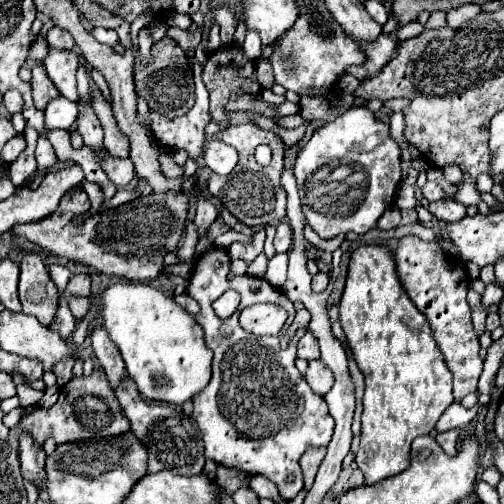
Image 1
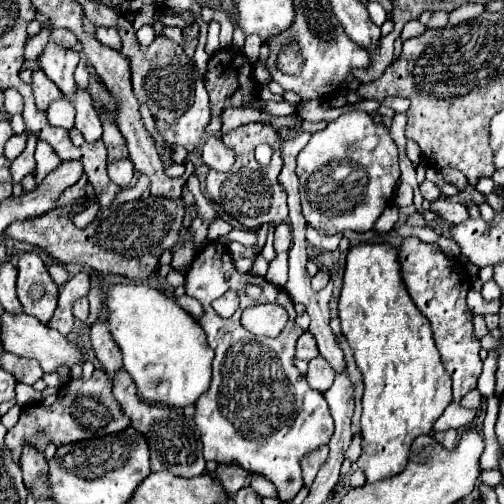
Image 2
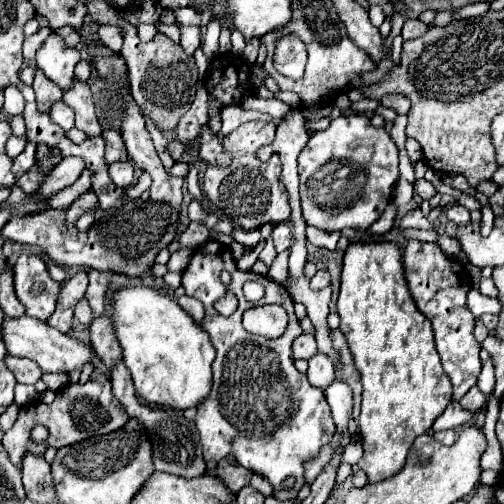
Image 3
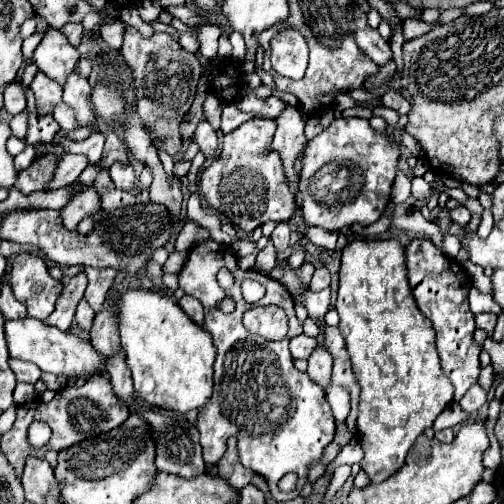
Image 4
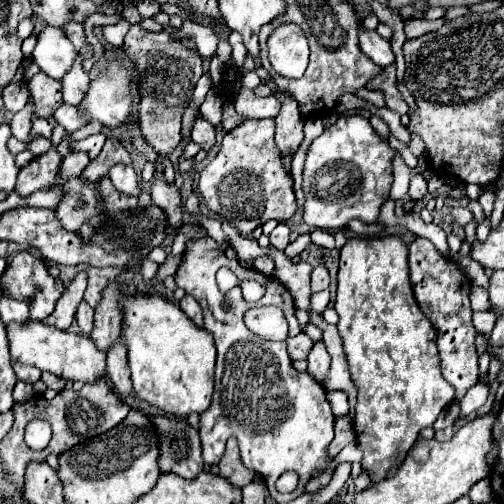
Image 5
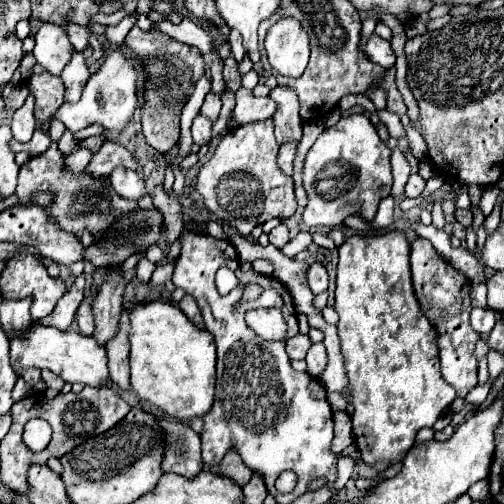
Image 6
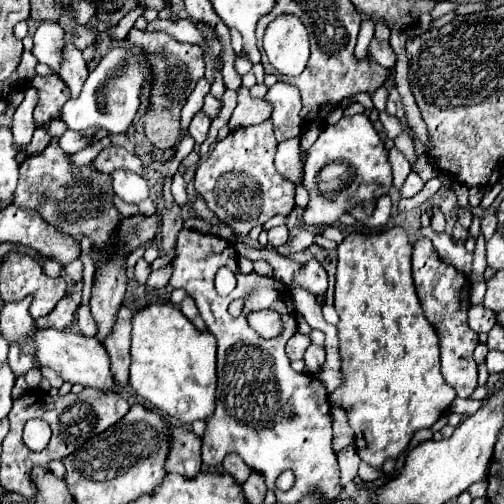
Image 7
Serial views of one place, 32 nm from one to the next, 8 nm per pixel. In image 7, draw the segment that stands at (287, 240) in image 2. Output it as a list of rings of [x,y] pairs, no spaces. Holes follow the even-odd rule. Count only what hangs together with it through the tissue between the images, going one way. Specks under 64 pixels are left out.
[[[276,226],[276,228],[272,228],[272,230],[268,232],[268,240],[270,240],[270,244],[272,244],[274,248],[286,244],[286,240],[288,240],[288,228],[286,228],[286,226]]]

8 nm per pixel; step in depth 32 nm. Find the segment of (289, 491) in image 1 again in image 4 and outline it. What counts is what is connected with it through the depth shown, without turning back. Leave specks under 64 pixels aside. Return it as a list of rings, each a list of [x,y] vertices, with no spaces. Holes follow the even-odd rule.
[[[212,238],[196,244],[190,250],[188,262],[180,272],[180,288],[202,302],[206,312],[202,328],[212,334],[212,342],[218,350],[214,362],[214,392],[208,404],[198,410],[196,418],[200,444],[204,448],[204,462],[216,464],[228,448],[228,438],[234,436],[238,440],[236,446],[242,466],[268,480],[270,496],[274,500],[296,498],[306,484],[308,466],[314,464],[322,456],[324,446],[334,440],[336,424],[332,420],[332,410],[328,408],[324,390],[312,384],[312,380],[308,380],[308,374],[302,374],[292,366],[294,362],[288,344],[290,338],[302,334],[302,324],[295,315],[294,298],[278,280],[272,280],[270,276],[264,276],[260,272],[238,268],[232,246],[218,244]],[[220,268],[228,268],[236,280],[234,286],[226,292],[226,296],[232,296],[236,300],[236,310],[232,314],[224,314],[216,308],[216,304],[222,300],[222,288],[216,280]],[[246,278],[258,280],[266,288],[266,296],[258,302],[258,306],[278,304],[286,310],[290,330],[284,340],[268,342],[262,336],[246,332],[246,328],[242,326],[242,314],[254,306],[242,298],[240,284]],[[288,472],[294,472],[298,476],[298,484],[292,492],[280,492],[278,480]]]

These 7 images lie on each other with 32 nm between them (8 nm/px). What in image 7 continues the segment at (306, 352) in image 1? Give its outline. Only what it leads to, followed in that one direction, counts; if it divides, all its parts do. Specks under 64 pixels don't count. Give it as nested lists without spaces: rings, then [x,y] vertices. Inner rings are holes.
[[[296,332],[286,344],[286,354],[288,354],[290,360],[302,360],[302,356],[304,356],[308,346],[310,346],[310,338],[300,334],[300,332]]]

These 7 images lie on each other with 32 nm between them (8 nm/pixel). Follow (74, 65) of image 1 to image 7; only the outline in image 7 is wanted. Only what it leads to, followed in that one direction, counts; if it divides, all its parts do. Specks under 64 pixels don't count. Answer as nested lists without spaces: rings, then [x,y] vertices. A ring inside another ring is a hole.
[[[42,22],[42,26],[34,34],[32,54],[38,58],[40,64],[46,64],[52,68],[52,72],[58,72],[64,60],[64,46],[64,30],[56,22]]]

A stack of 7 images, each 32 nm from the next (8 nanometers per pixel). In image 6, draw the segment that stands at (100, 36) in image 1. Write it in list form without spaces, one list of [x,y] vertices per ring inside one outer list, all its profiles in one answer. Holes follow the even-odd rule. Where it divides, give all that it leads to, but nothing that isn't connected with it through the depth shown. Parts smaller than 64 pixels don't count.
[[[124,16],[118,26],[106,26],[106,38],[108,38],[108,42],[114,44],[114,46],[122,46],[124,36],[128,34],[128,30],[132,26],[134,26],[134,18],[132,16]]]

